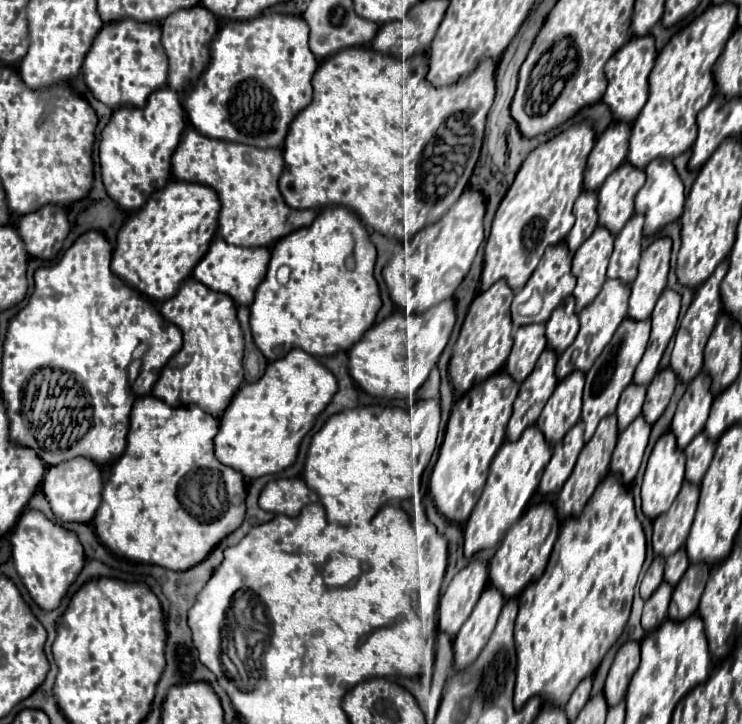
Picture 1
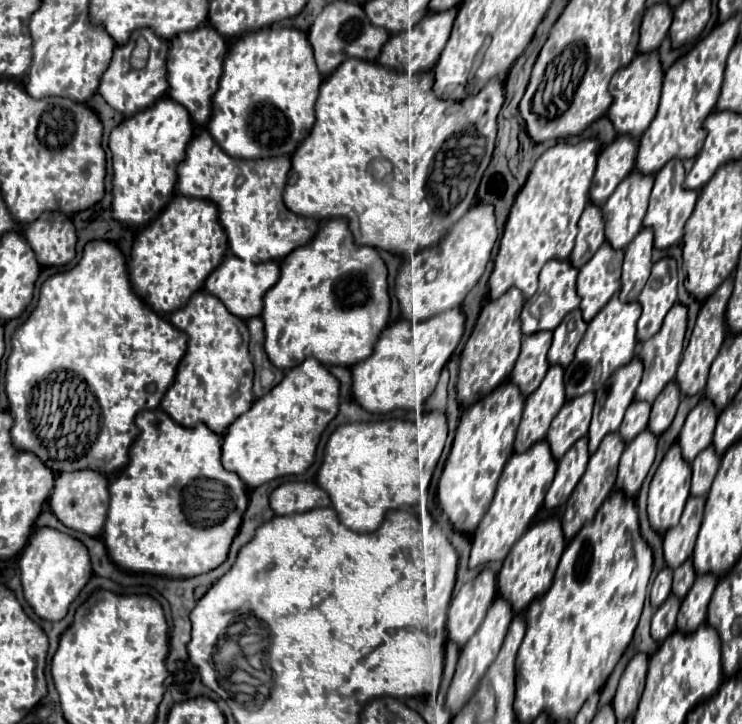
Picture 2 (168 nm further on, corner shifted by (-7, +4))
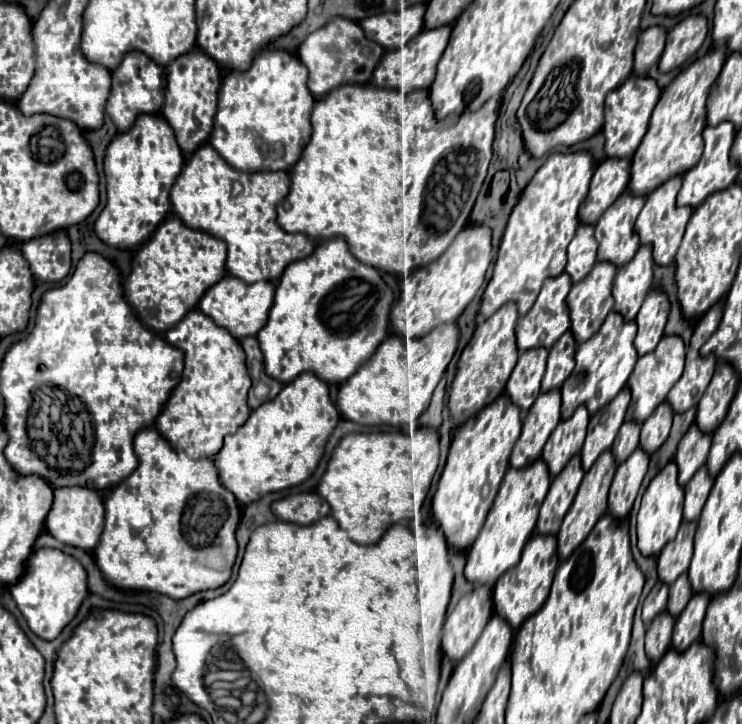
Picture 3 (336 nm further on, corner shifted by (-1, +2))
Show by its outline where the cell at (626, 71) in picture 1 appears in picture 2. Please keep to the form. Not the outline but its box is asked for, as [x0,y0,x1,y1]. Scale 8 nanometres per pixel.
[607,53,663,141]

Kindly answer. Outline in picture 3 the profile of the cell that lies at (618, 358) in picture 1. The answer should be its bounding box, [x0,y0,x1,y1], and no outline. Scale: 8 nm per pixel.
[581,387,631,471]

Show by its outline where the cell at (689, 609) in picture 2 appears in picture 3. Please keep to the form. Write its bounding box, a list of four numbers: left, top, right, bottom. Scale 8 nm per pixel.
[673,593,711,651]

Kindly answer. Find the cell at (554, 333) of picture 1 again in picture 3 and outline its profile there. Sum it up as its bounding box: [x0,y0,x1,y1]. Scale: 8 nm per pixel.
[541,331,577,391]

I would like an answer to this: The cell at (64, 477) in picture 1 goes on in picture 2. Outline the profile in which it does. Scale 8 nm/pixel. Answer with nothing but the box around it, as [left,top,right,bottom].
[49,469,107,537]

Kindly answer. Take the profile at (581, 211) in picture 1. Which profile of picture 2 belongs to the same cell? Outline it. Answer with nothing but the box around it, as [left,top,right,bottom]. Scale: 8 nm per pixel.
[569,203,605,269]

